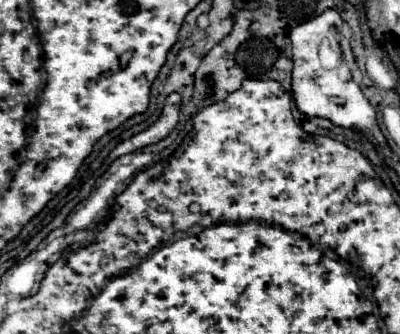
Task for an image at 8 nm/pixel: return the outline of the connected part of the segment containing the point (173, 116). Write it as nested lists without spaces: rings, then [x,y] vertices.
[[[176,92],[170,94],[170,96],[166,98],[166,104],[164,104],[164,108],[162,108],[160,118],[158,118],[150,128],[146,128],[144,132],[136,134],[136,136],[132,136],[132,138],[128,138],[128,140],[124,140],[124,142],[120,142],[120,144],[112,150],[110,158],[116,160],[116,158],[122,156],[122,154],[130,154],[130,152],[134,152],[134,150],[140,150],[140,148],[144,148],[144,146],[156,144],[156,142],[160,142],[162,138],[166,138],[166,136],[174,130],[174,126],[178,124],[180,102],[182,102],[182,100],[180,100],[180,94],[176,94]]]

